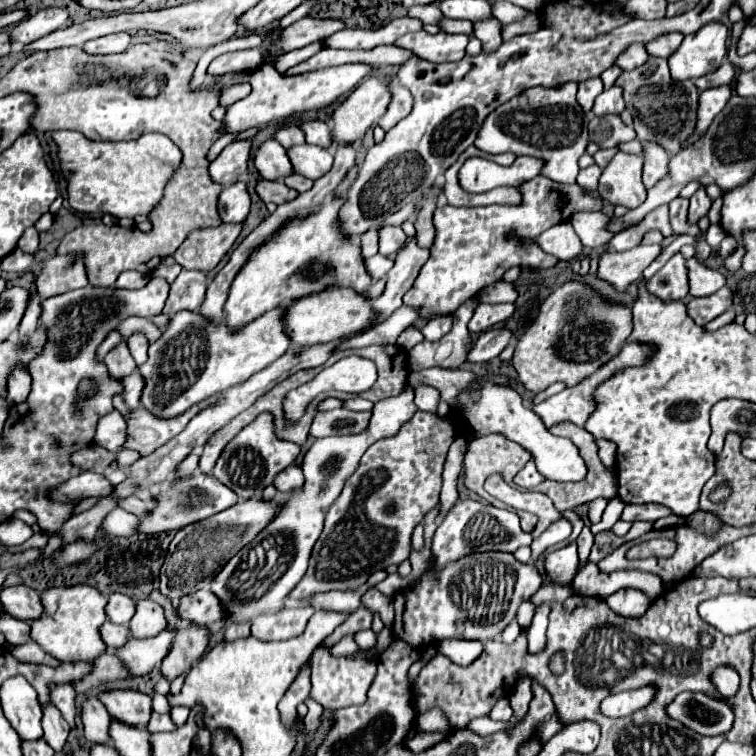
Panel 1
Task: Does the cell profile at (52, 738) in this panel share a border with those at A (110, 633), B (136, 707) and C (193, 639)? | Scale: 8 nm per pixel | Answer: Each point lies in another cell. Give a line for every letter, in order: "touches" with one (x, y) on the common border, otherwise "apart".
A: apart
B: apart
C: apart

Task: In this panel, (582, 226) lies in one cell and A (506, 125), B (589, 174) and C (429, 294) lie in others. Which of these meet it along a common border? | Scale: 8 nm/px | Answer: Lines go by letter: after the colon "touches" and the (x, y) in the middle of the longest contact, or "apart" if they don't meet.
A: apart
B: apart
C: touches (584, 211)

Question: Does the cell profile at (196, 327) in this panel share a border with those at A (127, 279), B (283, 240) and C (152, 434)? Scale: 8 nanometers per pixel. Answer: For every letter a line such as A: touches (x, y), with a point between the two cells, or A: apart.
A: apart
B: touches (258, 317)
C: touches (177, 414)

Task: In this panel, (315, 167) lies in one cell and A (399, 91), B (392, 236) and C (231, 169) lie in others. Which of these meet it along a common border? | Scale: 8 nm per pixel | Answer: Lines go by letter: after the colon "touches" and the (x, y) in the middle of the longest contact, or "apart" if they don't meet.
A: apart
B: apart
C: apart

